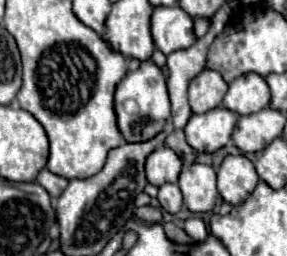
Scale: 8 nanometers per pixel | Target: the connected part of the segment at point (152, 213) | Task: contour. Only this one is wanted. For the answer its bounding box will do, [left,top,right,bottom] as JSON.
[136,206,162,224]

